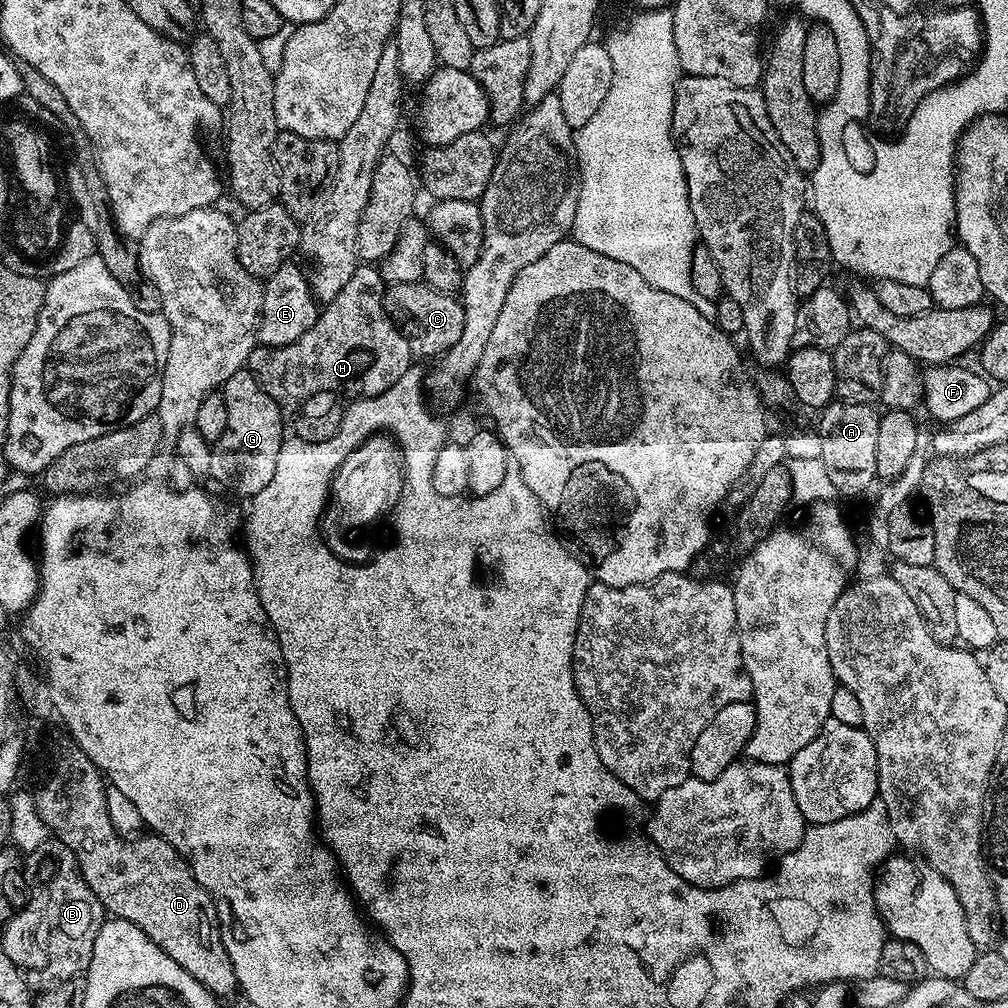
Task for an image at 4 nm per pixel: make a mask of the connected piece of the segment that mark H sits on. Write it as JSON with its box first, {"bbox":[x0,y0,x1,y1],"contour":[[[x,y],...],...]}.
{"bbox":[247,262,413,442],"contour":[[[368,262],[361,263],[354,270],[350,282],[338,291],[332,301],[323,305],[314,326],[310,326],[310,330],[302,334],[302,338],[277,348],[257,346],[249,354],[247,371],[256,374],[257,382],[280,407],[285,425],[303,440],[318,442],[330,438],[338,430],[349,402],[361,396],[377,396],[390,390],[390,386],[394,386],[394,382],[398,382],[398,378],[402,378],[402,374],[413,367],[413,345],[412,348],[408,345],[409,337],[388,316],[388,311],[384,308],[385,291],[386,285],[380,276],[379,267]]]}

